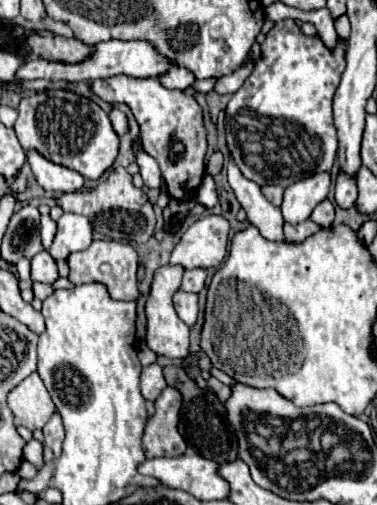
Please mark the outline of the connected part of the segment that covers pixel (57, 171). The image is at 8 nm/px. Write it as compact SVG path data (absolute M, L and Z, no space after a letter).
M27 152L27 160L37 182L49 192L85 192L85 178L65 166L45 160L39 152Z

